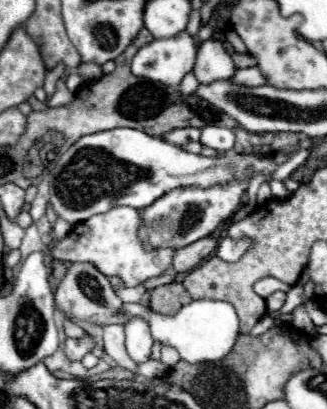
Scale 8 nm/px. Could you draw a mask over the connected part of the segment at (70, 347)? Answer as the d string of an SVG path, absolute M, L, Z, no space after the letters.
M93 337L67 339L67 341L65 341L65 355L67 355L71 361L81 361L93 347L95 347Z

